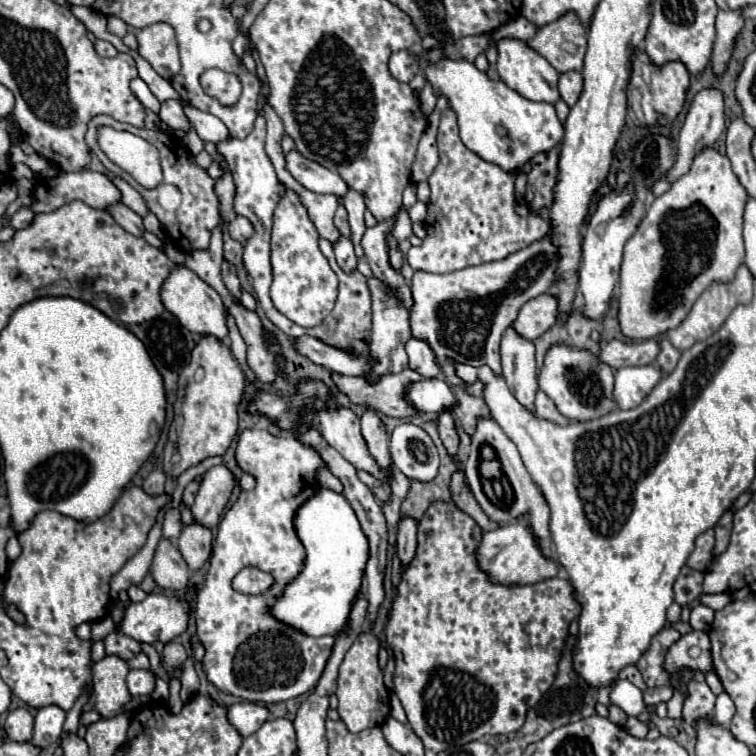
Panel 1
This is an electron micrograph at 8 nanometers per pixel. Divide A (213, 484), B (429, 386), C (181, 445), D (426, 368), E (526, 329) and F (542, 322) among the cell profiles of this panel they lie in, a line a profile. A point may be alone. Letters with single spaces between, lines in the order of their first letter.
A
B
C
D
E F

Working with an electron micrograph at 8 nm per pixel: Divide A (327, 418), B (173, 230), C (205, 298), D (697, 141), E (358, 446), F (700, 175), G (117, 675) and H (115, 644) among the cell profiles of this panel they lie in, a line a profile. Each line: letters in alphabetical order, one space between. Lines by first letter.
A E
B
C
D
F
G
H

